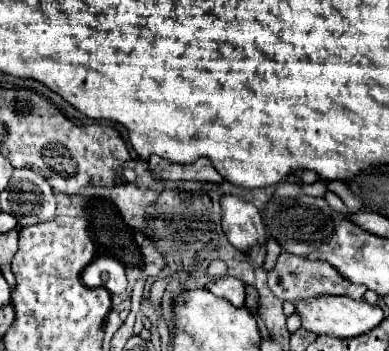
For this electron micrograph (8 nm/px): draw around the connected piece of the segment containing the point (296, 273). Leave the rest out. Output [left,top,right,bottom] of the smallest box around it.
[268,252,366,302]

